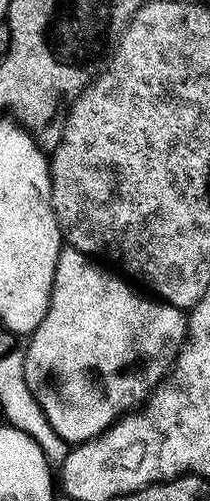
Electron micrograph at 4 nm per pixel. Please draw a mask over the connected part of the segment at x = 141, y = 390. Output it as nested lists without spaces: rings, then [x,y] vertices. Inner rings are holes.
[[[63,245],[56,260],[48,312],[34,333],[29,335],[27,342],[30,343],[24,346],[24,376],[28,380],[28,388],[32,388],[52,428],[68,444],[93,441],[119,418],[141,405],[170,373],[186,340],[188,318],[183,311],[167,302],[137,294],[125,277],[97,264],[102,265],[91,255]]]

